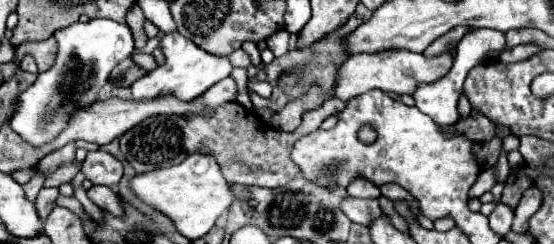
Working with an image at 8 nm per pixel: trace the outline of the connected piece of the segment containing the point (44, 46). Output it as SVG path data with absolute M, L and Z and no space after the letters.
M48 38L42 42L24 42L18 46L18 62L22 60L24 54L30 54L36 58L38 70L46 72L54 66L54 56L58 52L58 44L54 38Z

